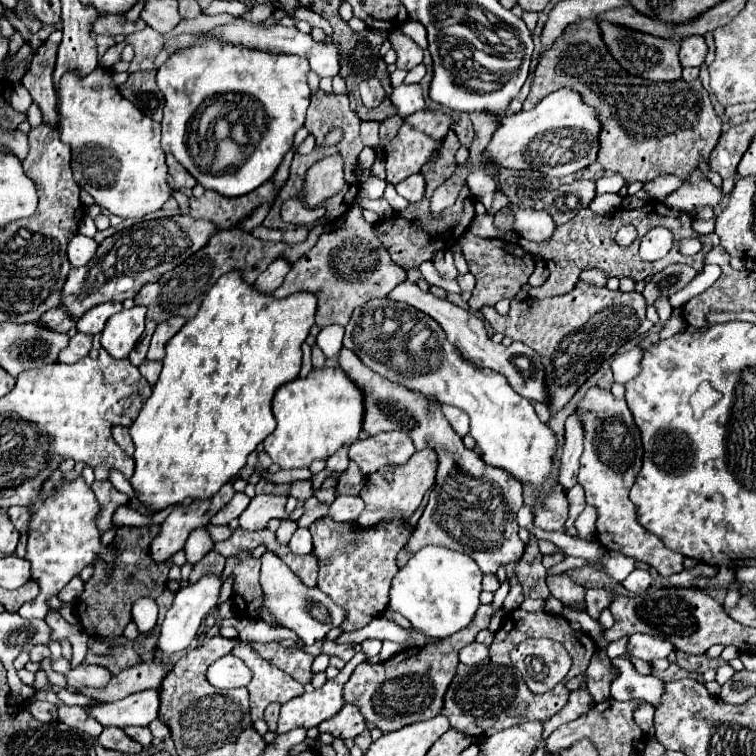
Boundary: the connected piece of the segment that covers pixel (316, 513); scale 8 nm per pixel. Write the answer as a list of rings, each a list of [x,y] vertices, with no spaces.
[[[328,505],[318,507],[318,509],[314,509],[314,511],[306,511],[300,519],[296,519],[296,525],[298,525],[298,527],[310,527],[316,519],[320,519],[320,517],[324,517],[324,515],[328,515]]]

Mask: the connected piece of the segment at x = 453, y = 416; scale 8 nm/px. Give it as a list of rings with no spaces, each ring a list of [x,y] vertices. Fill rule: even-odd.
[[[428,399],[428,403],[434,405],[434,407],[440,407],[441,411],[446,418],[449,419],[449,423],[460,437],[463,438],[469,433],[469,418],[462,410],[456,407],[440,404],[436,399]]]

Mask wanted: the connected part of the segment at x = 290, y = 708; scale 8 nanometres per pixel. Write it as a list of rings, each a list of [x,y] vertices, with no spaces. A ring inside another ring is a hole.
[[[362,651],[356,653],[340,669],[340,673],[334,679],[328,679],[320,689],[314,689],[312,693],[304,693],[304,695],[294,697],[288,703],[284,703],[280,709],[280,719],[278,719],[278,733],[286,733],[296,727],[310,729],[310,727],[320,725],[324,719],[334,717],[346,703],[342,699],[346,681],[350,679],[356,665],[360,665],[364,659],[366,657]]]

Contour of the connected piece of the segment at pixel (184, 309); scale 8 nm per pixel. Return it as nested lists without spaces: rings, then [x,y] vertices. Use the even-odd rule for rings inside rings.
[[[318,223],[316,227],[310,229],[306,241],[302,243],[274,243],[274,241],[262,241],[256,239],[252,233],[242,231],[242,229],[230,229],[230,231],[216,231],[210,237],[208,247],[202,247],[200,251],[196,251],[190,259],[186,259],[184,263],[180,263],[176,269],[168,271],[160,281],[156,283],[146,283],[140,293],[134,297],[136,305],[144,305],[148,309],[148,319],[162,323],[174,315],[182,315],[186,319],[194,317],[198,313],[198,307],[206,295],[206,291],[230,269],[238,269],[244,279],[248,283],[254,283],[256,277],[278,257],[284,257],[288,263],[294,263],[300,259],[302,253],[306,253],[308,249],[312,249],[312,245],[318,241],[318,237],[322,233],[330,231],[328,223]]]

